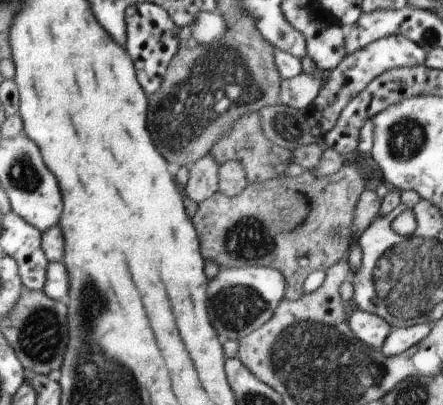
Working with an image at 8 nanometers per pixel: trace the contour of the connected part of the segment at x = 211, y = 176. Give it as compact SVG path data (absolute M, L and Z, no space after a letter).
M208 152L188 167L185 189L191 201L196 204L201 203L218 191L218 166L217 161Z

